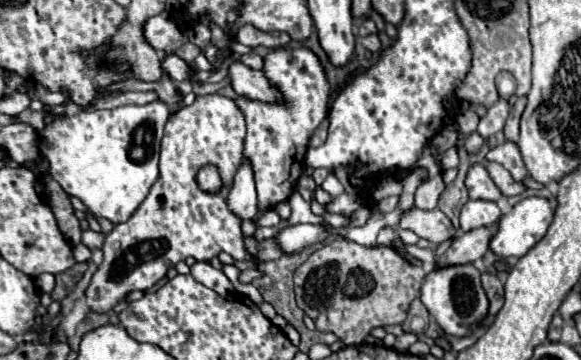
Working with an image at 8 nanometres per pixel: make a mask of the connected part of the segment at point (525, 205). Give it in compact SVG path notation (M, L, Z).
M528 197L514 205L508 215L500 217L500 227L490 241L490 249L500 257L524 257L528 249L532 249L548 231L550 223L554 221L554 207L544 197Z

